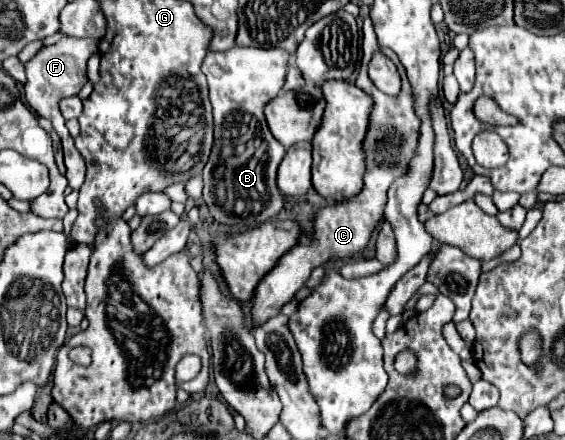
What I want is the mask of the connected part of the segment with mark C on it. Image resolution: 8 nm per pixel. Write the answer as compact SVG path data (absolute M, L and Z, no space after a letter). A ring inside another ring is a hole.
M364 19L362 33L364 33L364 37L362 37L364 59L362 59L362 69L358 73L356 85L360 89L364 89L368 95L374 95L374 111L370 117L370 131L368 131L366 143L364 143L364 153L366 153L364 189L360 191L360 195L348 199L346 203L340 203L334 207L324 207L322 211L318 211L316 225L314 225L316 227L314 241L312 243L298 243L294 249L290 249L278 261L278 267L274 267L266 275L266 279L260 281L260 285L256 287L256 293L254 293L254 307L252 307L252 319L256 321L256 325L264 323L270 317L276 317L280 307L284 303L288 303L298 289L304 287L304 283L310 277L314 267L320 267L320 265L324 265L336 257L356 257L364 251L366 243L372 237L376 223L384 217L382 213L384 213L384 205L386 205L388 187L392 185L392 181L396 177L400 177L406 171L408 161L412 159L412 155L416 151L418 135L420 135L420 121L414 113L414 99L412 99L410 83L406 79L406 71L404 71L398 55L394 55L394 51L378 45L370 19ZM376 51L384 53L388 59L394 61L394 65L398 65L398 73L402 77L402 89L396 97L382 93L380 89L376 89L372 85L372 81L368 81L368 63L372 59L372 53L376 53Z

